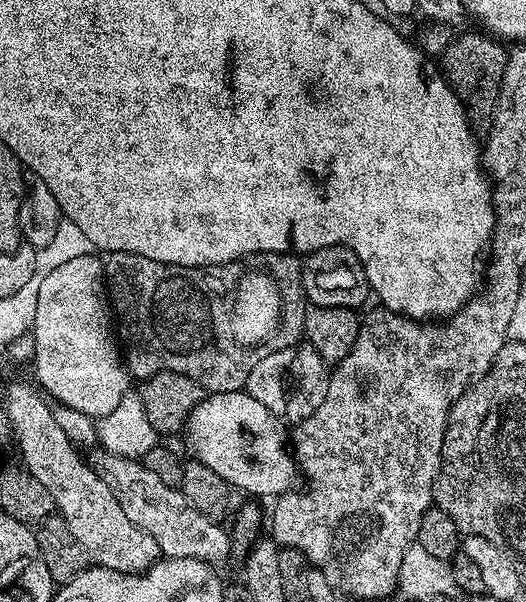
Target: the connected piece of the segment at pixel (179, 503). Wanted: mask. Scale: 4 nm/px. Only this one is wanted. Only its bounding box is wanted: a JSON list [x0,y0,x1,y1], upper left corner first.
[97,454,233,566]

